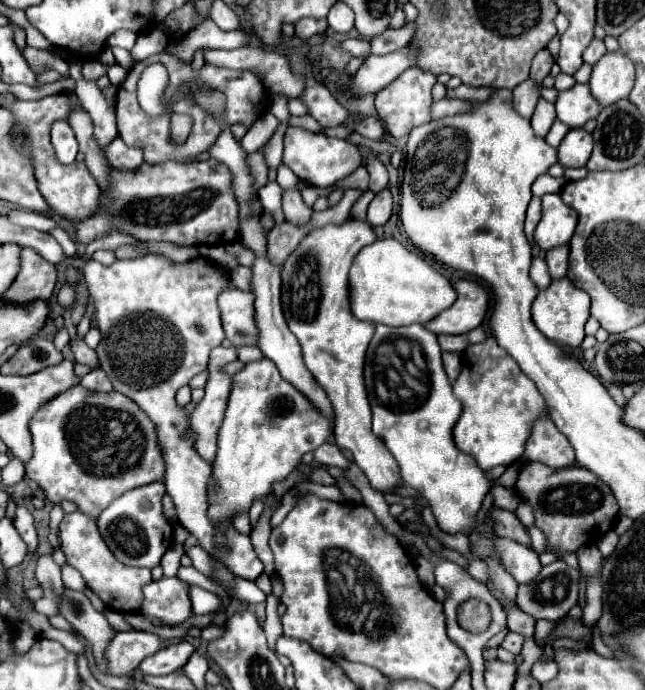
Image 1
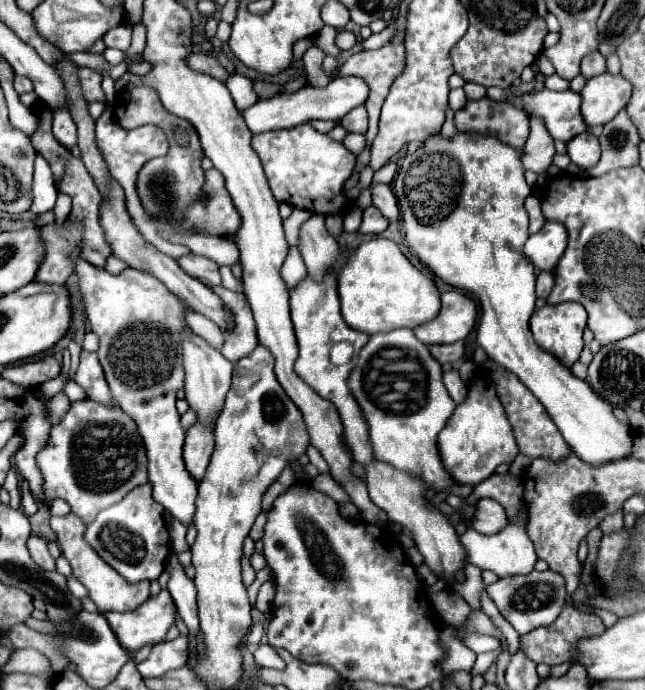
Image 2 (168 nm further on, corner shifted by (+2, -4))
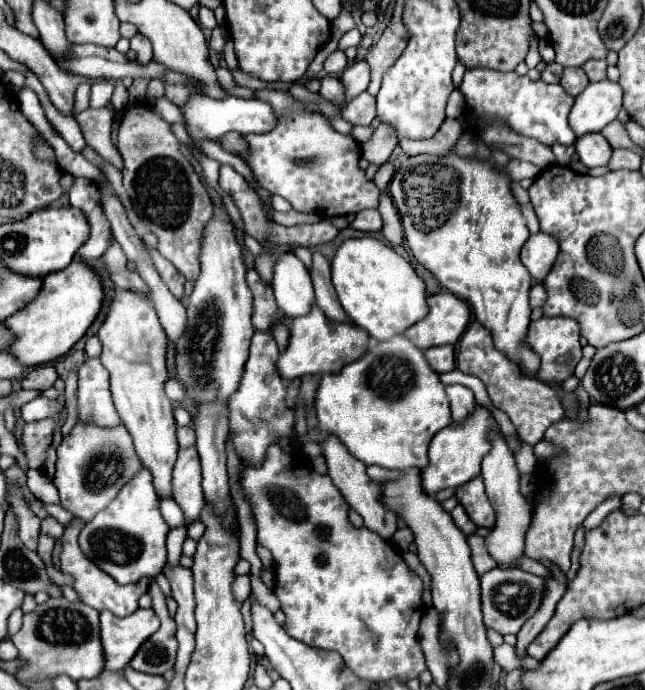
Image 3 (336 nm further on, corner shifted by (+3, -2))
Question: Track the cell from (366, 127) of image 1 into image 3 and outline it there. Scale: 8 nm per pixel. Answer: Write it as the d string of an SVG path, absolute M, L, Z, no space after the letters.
M363 91L341 111L341 117L351 125L369 125L375 119L375 97Z

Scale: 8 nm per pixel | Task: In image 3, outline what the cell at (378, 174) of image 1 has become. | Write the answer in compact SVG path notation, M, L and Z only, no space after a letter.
M389 193L381 195L377 211L383 217L383 235L385 235L385 239L391 241L391 243L395 243L395 245L399 245L403 241L403 229L401 229L399 215L397 215L397 211L393 207L393 201L391 201Z

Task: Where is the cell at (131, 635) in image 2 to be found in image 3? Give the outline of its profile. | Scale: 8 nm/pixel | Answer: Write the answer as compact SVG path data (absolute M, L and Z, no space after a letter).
M137 609L127 617L101 611L101 643L105 649L105 669L121 671L129 665L137 649L159 631L159 617L153 609Z

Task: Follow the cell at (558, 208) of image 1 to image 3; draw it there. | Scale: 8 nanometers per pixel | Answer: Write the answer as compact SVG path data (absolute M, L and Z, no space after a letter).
M535 233L527 239L527 243L521 249L521 261L523 265L529 269L531 277L535 281L543 281L547 277L547 273L551 271L555 259L559 253L559 243L555 237L551 237L549 233Z

